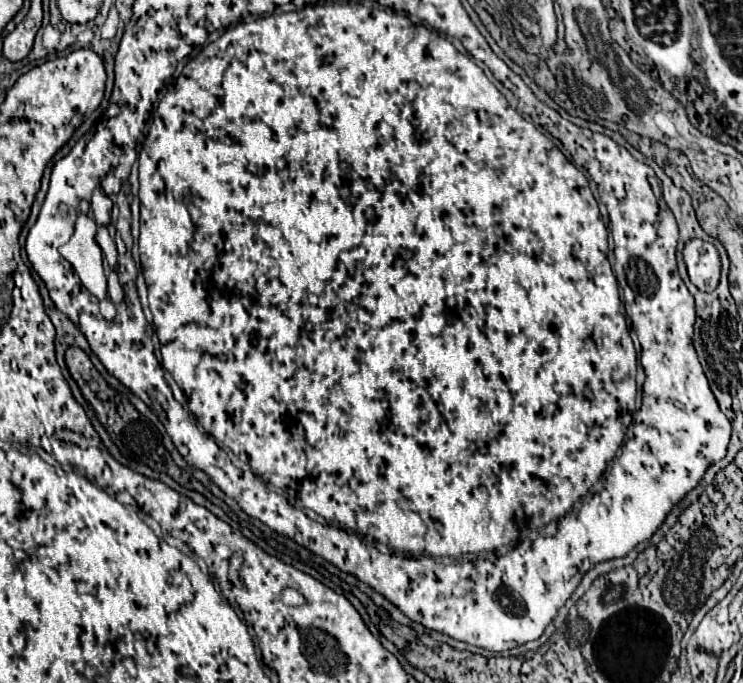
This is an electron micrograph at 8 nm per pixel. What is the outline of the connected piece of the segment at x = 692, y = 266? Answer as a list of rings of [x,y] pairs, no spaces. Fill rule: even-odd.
[[[699,238],[687,242],[683,258],[689,270],[689,278],[699,290],[711,292],[717,288],[721,276],[721,258],[711,242]]]

